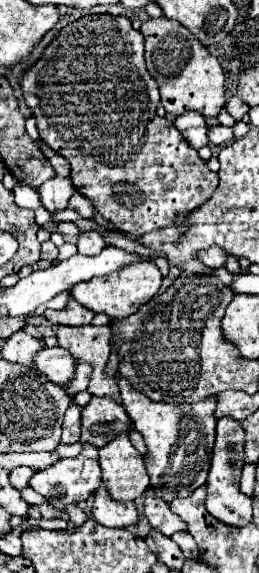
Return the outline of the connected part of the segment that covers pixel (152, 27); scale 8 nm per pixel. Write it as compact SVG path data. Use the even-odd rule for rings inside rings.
M166 17L148 19L140 27L146 39L146 67L160 85L162 105L168 113L182 115L184 111L198 111L204 117L218 117L226 105L224 71L216 57L182 25Z

